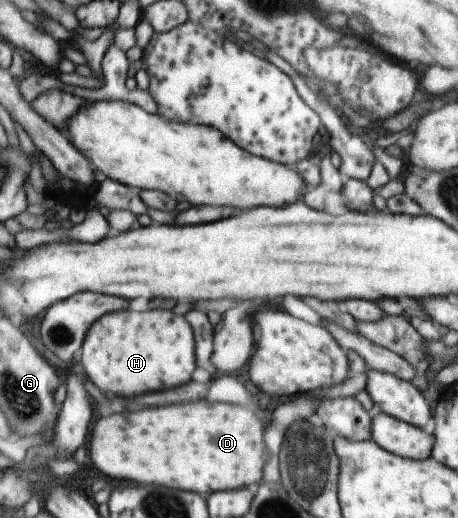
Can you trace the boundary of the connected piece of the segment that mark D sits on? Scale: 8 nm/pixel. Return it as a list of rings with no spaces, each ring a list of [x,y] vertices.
[[[193,401],[169,407],[153,407],[141,411],[125,411],[113,415],[98,415],[89,429],[86,447],[93,467],[115,481],[131,481],[145,485],[159,485],[195,493],[209,493],[219,489],[254,488],[261,482],[261,449],[263,425],[261,421],[235,405]]]

